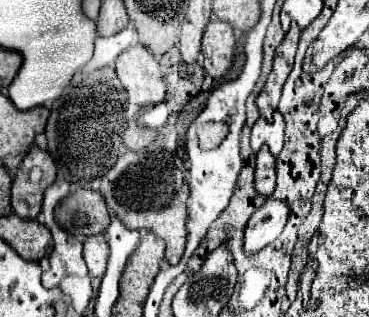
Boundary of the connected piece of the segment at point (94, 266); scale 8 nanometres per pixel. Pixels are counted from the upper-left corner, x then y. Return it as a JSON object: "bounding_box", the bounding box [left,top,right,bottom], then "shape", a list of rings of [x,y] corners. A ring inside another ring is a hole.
{"bounding_box":[83,234,109,288],"shape":[[[103,234],[99,236],[89,236],[85,240],[85,250],[83,250],[87,268],[89,268],[89,276],[93,282],[93,288],[99,288],[101,278],[105,274],[107,268],[107,258],[109,258],[109,246],[103,238]]]}

